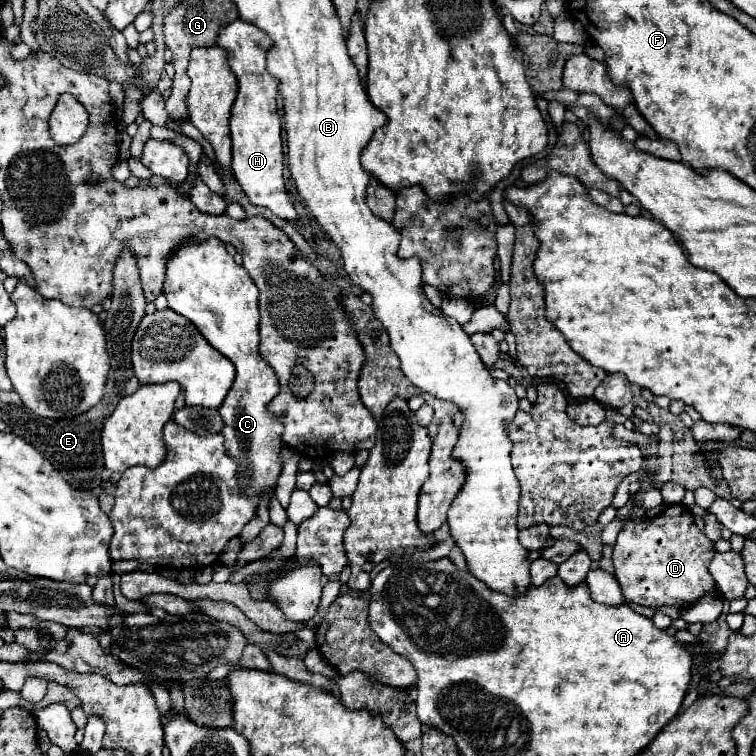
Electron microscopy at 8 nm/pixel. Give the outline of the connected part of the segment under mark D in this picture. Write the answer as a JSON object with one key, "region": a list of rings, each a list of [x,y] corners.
{"region":[[[670,505],[654,519],[626,523],[614,545],[614,575],[626,599],[644,607],[670,605],[686,609],[714,587],[708,563],[714,557],[712,541],[694,525],[686,505]]]}

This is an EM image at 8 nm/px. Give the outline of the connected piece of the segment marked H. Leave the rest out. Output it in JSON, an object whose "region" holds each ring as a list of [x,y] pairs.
{"region":[[[242,19],[220,29],[218,45],[226,49],[228,63],[238,77],[238,97],[232,107],[232,171],[250,203],[266,207],[286,221],[298,221],[298,213],[288,199],[284,187],[284,147],[282,147],[282,119],[278,115],[278,81],[266,71],[266,53],[270,39],[256,25]]]}

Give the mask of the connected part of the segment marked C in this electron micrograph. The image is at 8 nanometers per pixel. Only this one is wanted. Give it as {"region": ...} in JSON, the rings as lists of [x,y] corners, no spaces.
{"region":[[[218,239],[204,241],[198,245],[196,241],[186,241],[174,257],[170,257],[170,265],[166,269],[166,281],[164,281],[164,295],[168,299],[168,305],[172,311],[178,315],[186,317],[196,325],[196,329],[204,335],[204,339],[218,349],[224,357],[228,357],[234,367],[236,367],[236,381],[232,389],[228,391],[224,403],[220,405],[220,417],[224,421],[224,443],[226,443],[226,455],[230,455],[236,465],[238,465],[238,487],[246,497],[262,497],[264,493],[274,493],[278,475],[282,471],[282,431],[284,425],[282,421],[268,411],[268,403],[278,395],[280,383],[278,377],[274,375],[274,369],[264,361],[260,355],[260,333],[258,333],[258,323],[260,323],[260,313],[258,313],[258,289],[252,283],[250,275],[242,265],[234,261],[234,257],[226,251],[224,243]]]}

